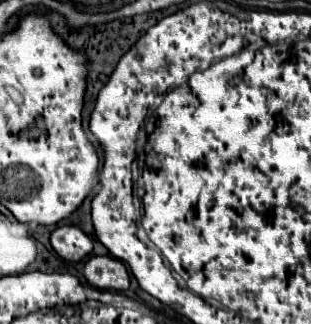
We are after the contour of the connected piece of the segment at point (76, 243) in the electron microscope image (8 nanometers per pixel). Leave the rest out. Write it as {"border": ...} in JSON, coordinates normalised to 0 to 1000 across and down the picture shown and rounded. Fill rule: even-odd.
{"border":[[[241,694],[183,701],[164,719],[164,762],[177,781],[215,806],[260,806],[299,775],[293,738]]]}

